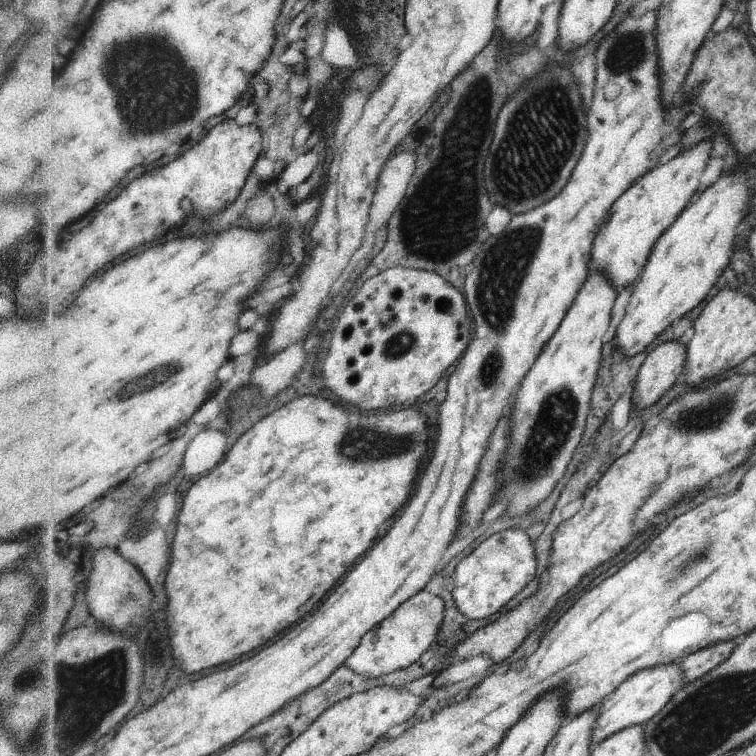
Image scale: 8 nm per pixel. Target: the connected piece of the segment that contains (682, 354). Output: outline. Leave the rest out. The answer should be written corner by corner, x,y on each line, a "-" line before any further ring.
679,339
668,340
658,345
654,350
648,353
642,366
638,368
638,374
634,380
634,394
640,398
633,398
634,408
636,410
646,410
658,402
666,392
677,382
678,376
684,371
684,362
686,362
686,344

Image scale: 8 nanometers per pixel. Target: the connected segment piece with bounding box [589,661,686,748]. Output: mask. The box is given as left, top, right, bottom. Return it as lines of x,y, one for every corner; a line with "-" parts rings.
679,661
654,669
642,670
628,678
613,694
610,694
610,697
597,708
597,717
589,739
592,748
615,733
632,726
647,724
654,716
661,713
676,692
680,692
682,686
686,685
681,680
680,663

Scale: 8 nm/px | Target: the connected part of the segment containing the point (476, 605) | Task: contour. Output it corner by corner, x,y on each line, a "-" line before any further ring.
511,527
484,540
468,556
462,558
454,570
454,593
453,598
456,608
470,620
489,620
489,617
500,612
516,594
522,592
528,583
534,580
539,573
536,567
537,558
534,542
526,531
521,528

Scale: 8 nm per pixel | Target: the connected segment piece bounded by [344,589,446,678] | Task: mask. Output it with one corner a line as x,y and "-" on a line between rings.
426,592
415,594
400,608
396,609
385,621
373,628
363,639
354,654
344,662
344,665
356,671
360,676
376,678
382,674
390,674
396,670
408,668
418,662
434,642
441,636
440,624
444,620
444,600
438,595

